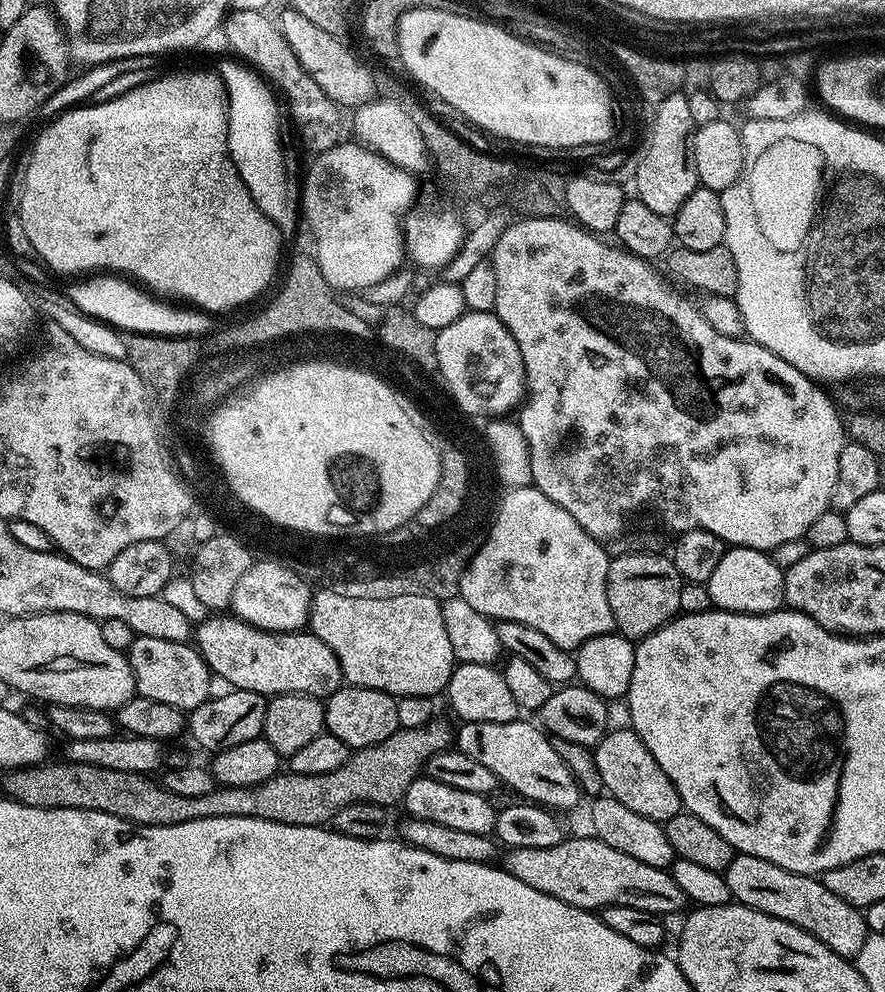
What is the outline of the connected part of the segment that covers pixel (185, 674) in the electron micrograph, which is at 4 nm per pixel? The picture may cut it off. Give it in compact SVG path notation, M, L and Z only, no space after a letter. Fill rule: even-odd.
M137 636L126 655L132 667L137 693L146 698L154 698L154 702L166 702L166 706L191 710L202 706L202 702L213 695L213 673L191 643Z

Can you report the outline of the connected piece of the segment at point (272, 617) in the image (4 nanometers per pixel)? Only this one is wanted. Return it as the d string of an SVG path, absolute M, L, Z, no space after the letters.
M276 558L266 559L257 559L246 570L246 574L242 574L242 582L238 582L238 590L232 599L231 611L247 624L265 628L268 632L295 632L303 629L310 620L314 595L313 589L308 589L309 581L287 563Z

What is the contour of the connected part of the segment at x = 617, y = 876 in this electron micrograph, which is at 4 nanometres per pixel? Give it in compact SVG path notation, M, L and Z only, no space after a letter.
M591 834L576 836L573 840L565 838L558 846L513 848L507 855L502 864L510 875L575 908L603 910L610 906L634 906L634 910L655 912L668 918L671 912L683 913L684 904L689 903L671 871L646 866L646 862L629 858Z

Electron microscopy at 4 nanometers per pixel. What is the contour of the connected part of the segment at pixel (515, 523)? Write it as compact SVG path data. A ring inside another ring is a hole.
M535 486L514 488L505 491L501 509L496 513L499 524L488 541L488 546L472 565L472 570L464 578L463 599L478 610L478 614L492 622L509 620L534 626L541 634L546 634L554 646L575 650L595 636L609 635L616 623L610 614L610 602L606 602L606 570L609 553L604 553L605 545L596 540L562 506L558 506Z

